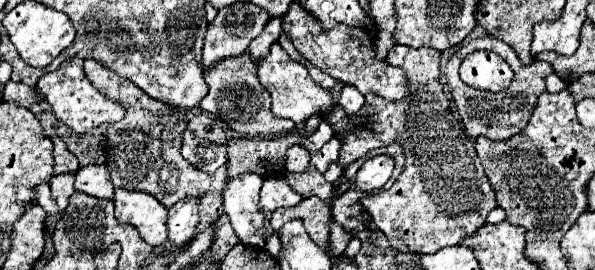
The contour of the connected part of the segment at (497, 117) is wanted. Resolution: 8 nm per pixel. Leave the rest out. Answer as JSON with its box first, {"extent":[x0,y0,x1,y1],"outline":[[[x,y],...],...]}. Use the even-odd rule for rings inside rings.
{"extent":[445,36,553,140],"outline":[[[483,36],[483,38],[475,38],[471,40],[467,46],[461,46],[455,50],[455,54],[449,58],[447,66],[445,66],[445,78],[447,78],[447,86],[453,94],[453,100],[457,104],[457,110],[459,110],[459,116],[463,120],[463,126],[465,126],[465,132],[471,140],[477,140],[479,136],[487,136],[489,140],[509,140],[513,138],[515,134],[523,132],[523,128],[527,126],[529,122],[529,114],[533,110],[533,106],[537,104],[537,98],[539,94],[545,90],[545,78],[553,72],[551,64],[549,62],[531,62],[529,66],[521,64],[521,60],[515,56],[515,50],[511,46],[507,46],[505,42],[501,40],[495,40],[495,36]],[[475,50],[491,50],[495,54],[499,54],[507,64],[513,66],[515,70],[515,78],[511,82],[511,86],[507,88],[507,92],[485,92],[485,90],[477,90],[477,88],[471,88],[467,86],[465,82],[459,80],[459,66],[461,66],[461,60],[469,54],[469,52],[475,52]]]}

